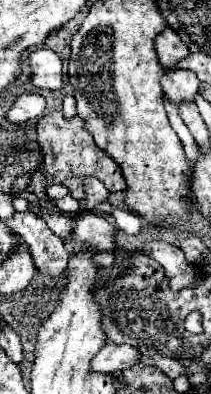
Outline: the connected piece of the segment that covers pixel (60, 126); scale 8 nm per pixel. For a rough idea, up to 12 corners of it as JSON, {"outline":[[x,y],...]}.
{"outline":[[62,109],[38,119],[50,183],[86,199],[82,177],[110,193],[124,189],[120,167],[92,143],[80,117]]}

